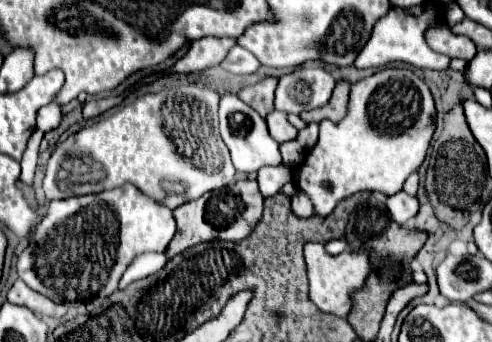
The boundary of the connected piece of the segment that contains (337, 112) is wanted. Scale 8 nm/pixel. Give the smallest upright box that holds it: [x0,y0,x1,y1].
[300,79,350,123]

